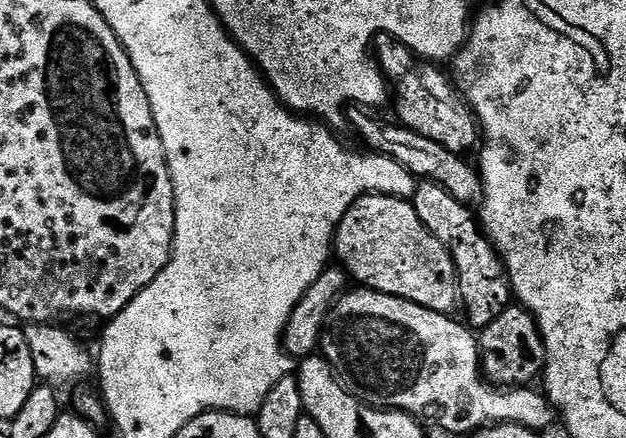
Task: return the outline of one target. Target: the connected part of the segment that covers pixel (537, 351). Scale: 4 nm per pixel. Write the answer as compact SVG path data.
M521 306L506 308L486 328L477 333L480 371L489 383L500 388L524 388L546 371L546 347L538 329L538 321Z

